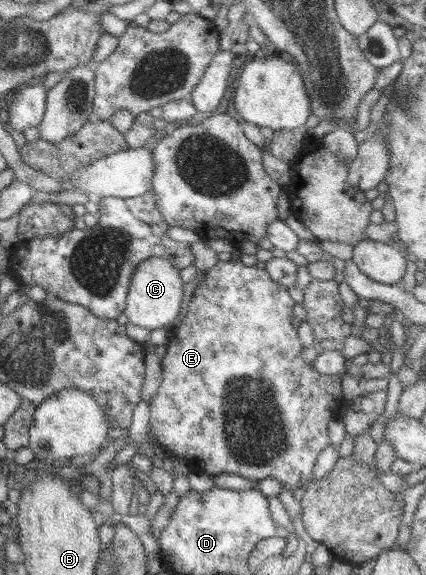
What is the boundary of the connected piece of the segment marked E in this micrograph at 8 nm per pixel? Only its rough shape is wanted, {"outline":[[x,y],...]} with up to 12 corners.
{"outline":[[217,261],[148,431],[191,473],[313,478],[345,400],[295,303]]}

